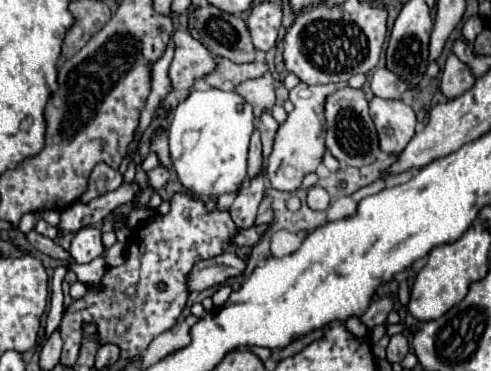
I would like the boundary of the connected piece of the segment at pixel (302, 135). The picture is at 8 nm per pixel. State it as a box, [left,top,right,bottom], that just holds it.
[267,83,341,191]

